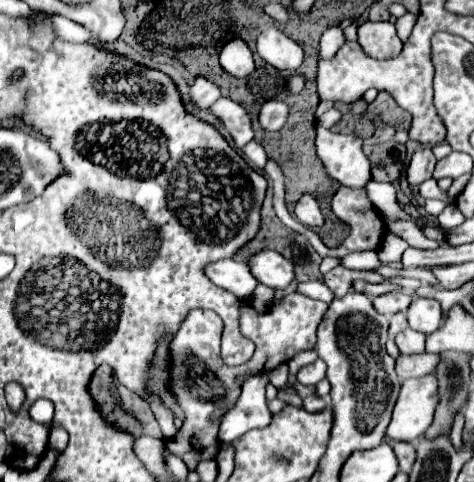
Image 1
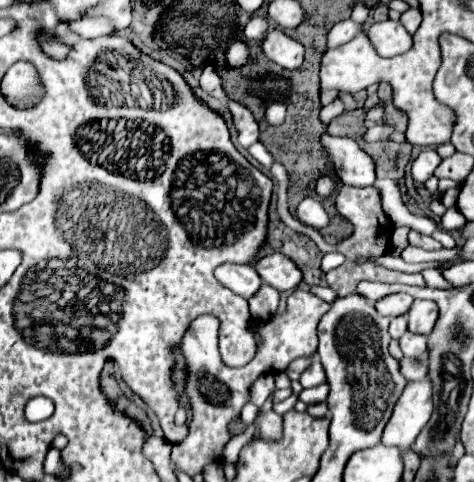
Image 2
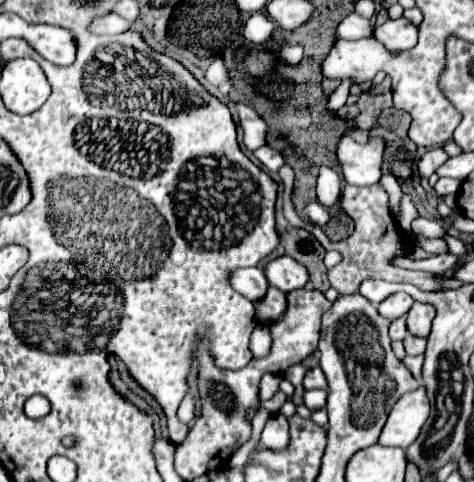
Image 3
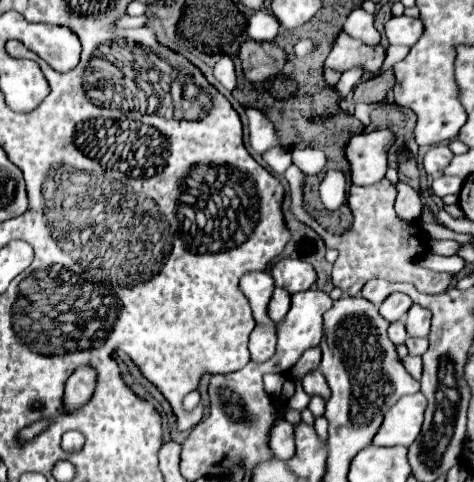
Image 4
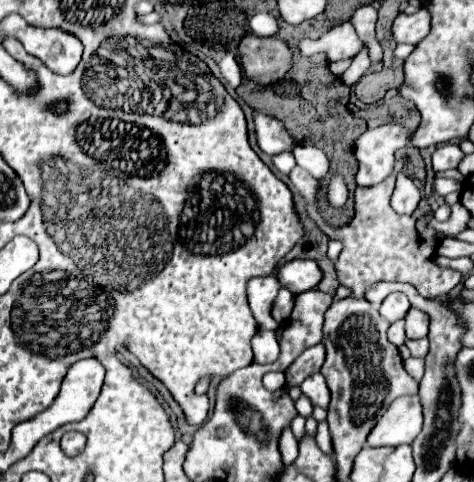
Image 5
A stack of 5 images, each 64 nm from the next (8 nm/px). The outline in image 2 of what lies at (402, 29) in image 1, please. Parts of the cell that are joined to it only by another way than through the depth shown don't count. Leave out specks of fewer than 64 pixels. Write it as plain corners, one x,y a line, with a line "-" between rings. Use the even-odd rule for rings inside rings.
409,8
400,16
400,24
402,24
410,34
416,32
416,28
420,26
420,20
422,20
422,14
420,14
418,8

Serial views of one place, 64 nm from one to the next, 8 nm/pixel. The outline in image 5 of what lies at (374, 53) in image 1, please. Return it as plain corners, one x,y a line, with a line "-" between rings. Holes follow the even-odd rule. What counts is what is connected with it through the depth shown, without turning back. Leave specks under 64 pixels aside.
420,8
416,14
406,16
398,14
392,22
392,36
398,44
418,44
430,30
430,16
424,8

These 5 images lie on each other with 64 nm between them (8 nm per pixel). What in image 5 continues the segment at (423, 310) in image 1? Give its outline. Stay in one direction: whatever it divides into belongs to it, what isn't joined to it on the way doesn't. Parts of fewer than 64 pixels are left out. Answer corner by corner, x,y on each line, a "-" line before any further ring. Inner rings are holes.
410,308
406,314
406,336
408,338
424,338
428,336
428,314
416,308

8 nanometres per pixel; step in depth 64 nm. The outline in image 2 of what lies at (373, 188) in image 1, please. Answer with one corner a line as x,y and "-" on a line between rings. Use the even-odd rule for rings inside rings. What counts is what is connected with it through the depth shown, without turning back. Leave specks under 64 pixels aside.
384,178
384,180
376,180
374,188
378,188
380,192
380,202
384,208
384,214
390,218
390,222
394,226
410,226
422,234
432,234
436,230
436,222
432,218
426,216
414,216
402,202
400,198
400,188
394,180

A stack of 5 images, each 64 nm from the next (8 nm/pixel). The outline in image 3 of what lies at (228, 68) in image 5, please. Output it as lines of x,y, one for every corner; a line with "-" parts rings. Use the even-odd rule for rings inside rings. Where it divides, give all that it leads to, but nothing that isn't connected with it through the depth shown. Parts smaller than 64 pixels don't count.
216,58
216,60
208,66
208,70
206,70
206,80
208,80
212,86
216,86
224,96
228,94
228,90
230,90
230,78
228,78
228,72
226,72
224,62
222,62
220,58

